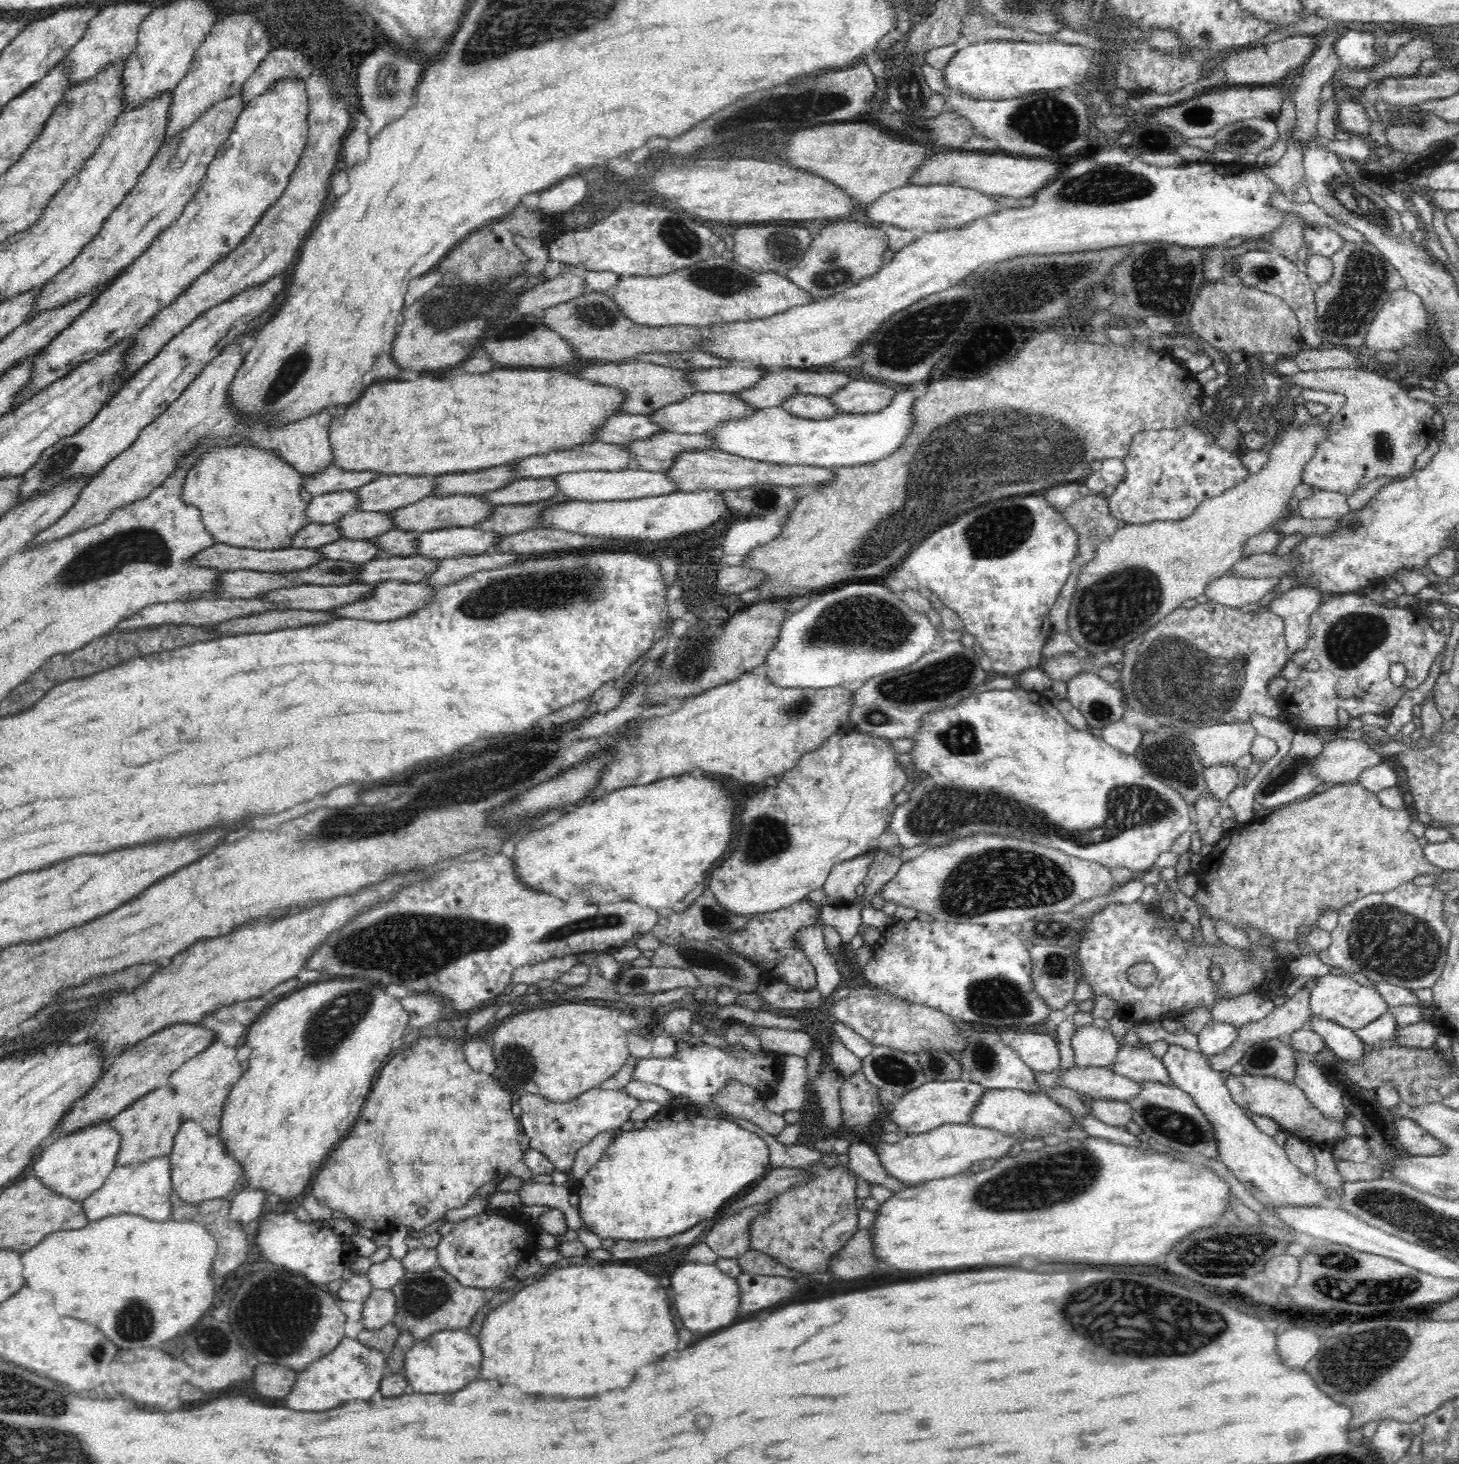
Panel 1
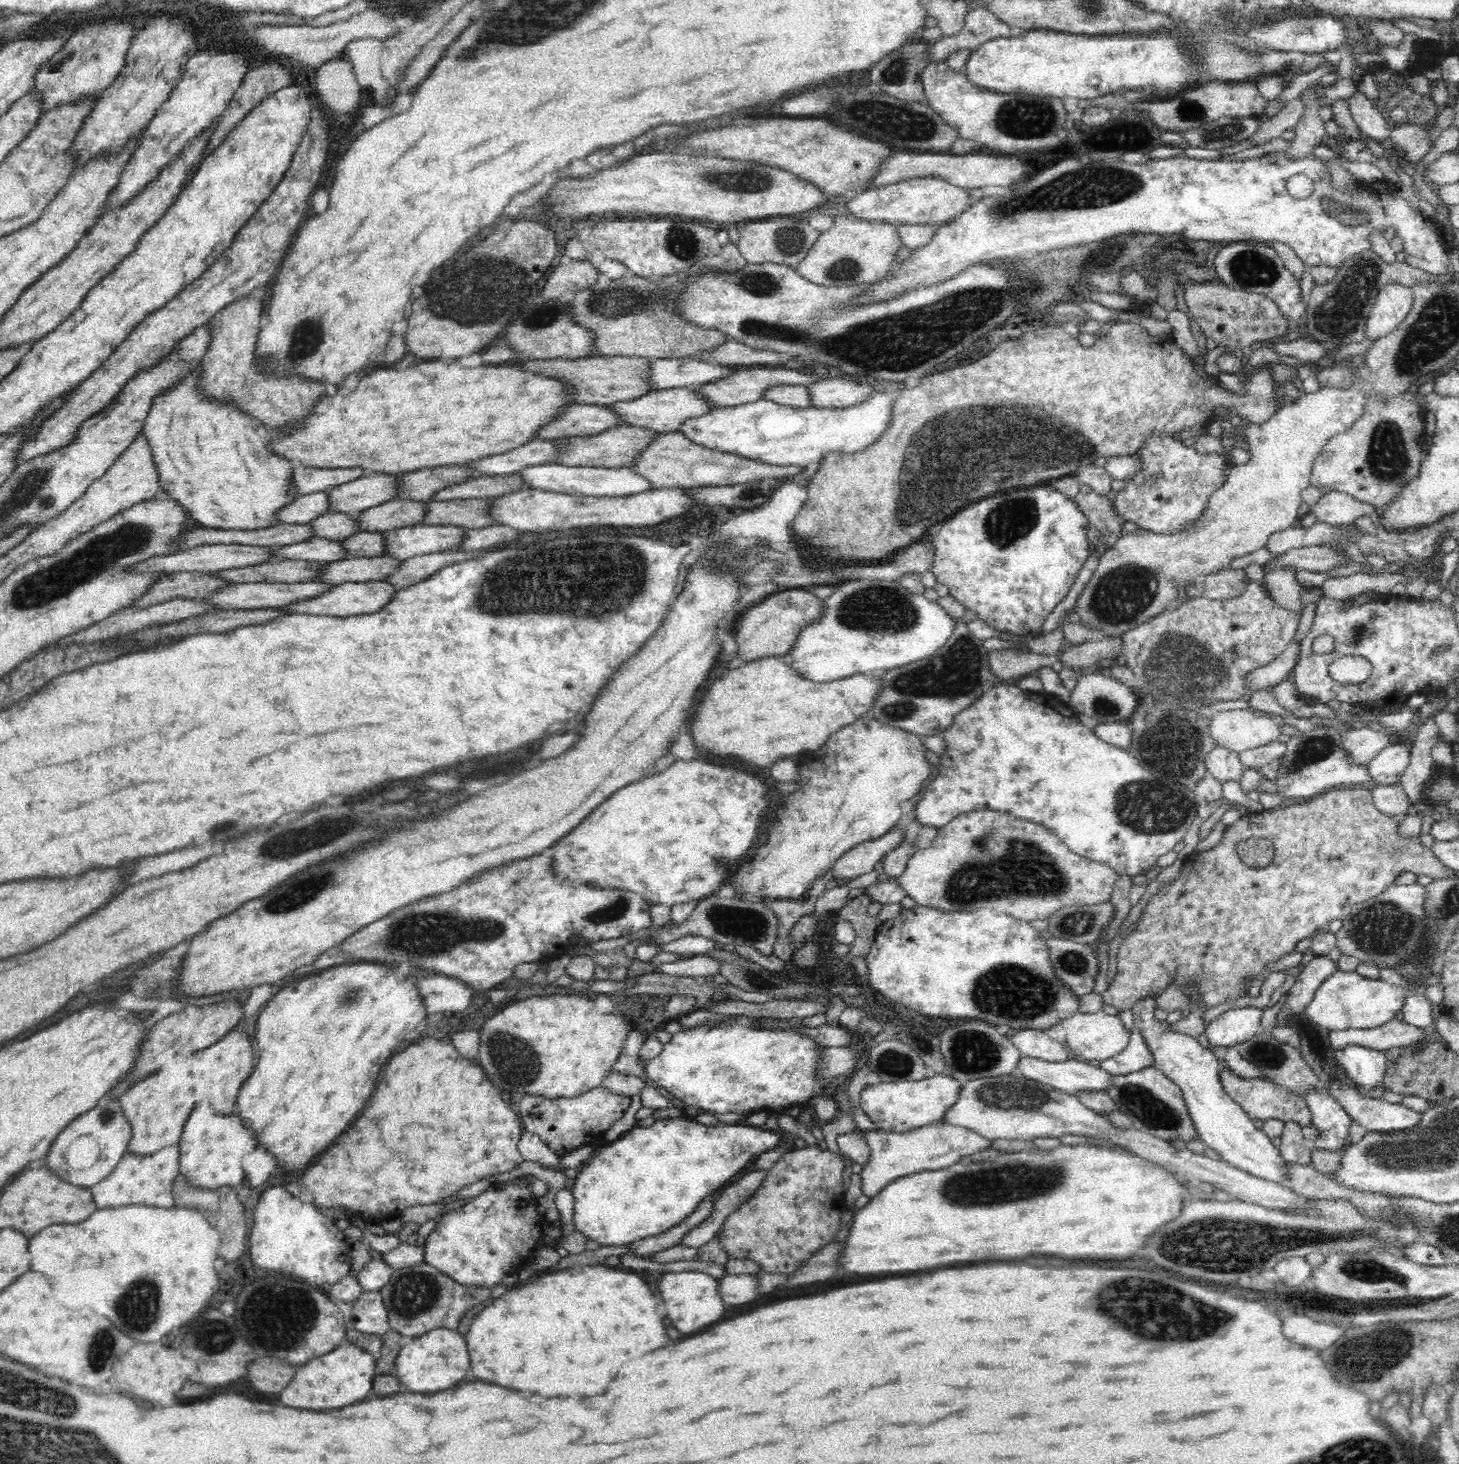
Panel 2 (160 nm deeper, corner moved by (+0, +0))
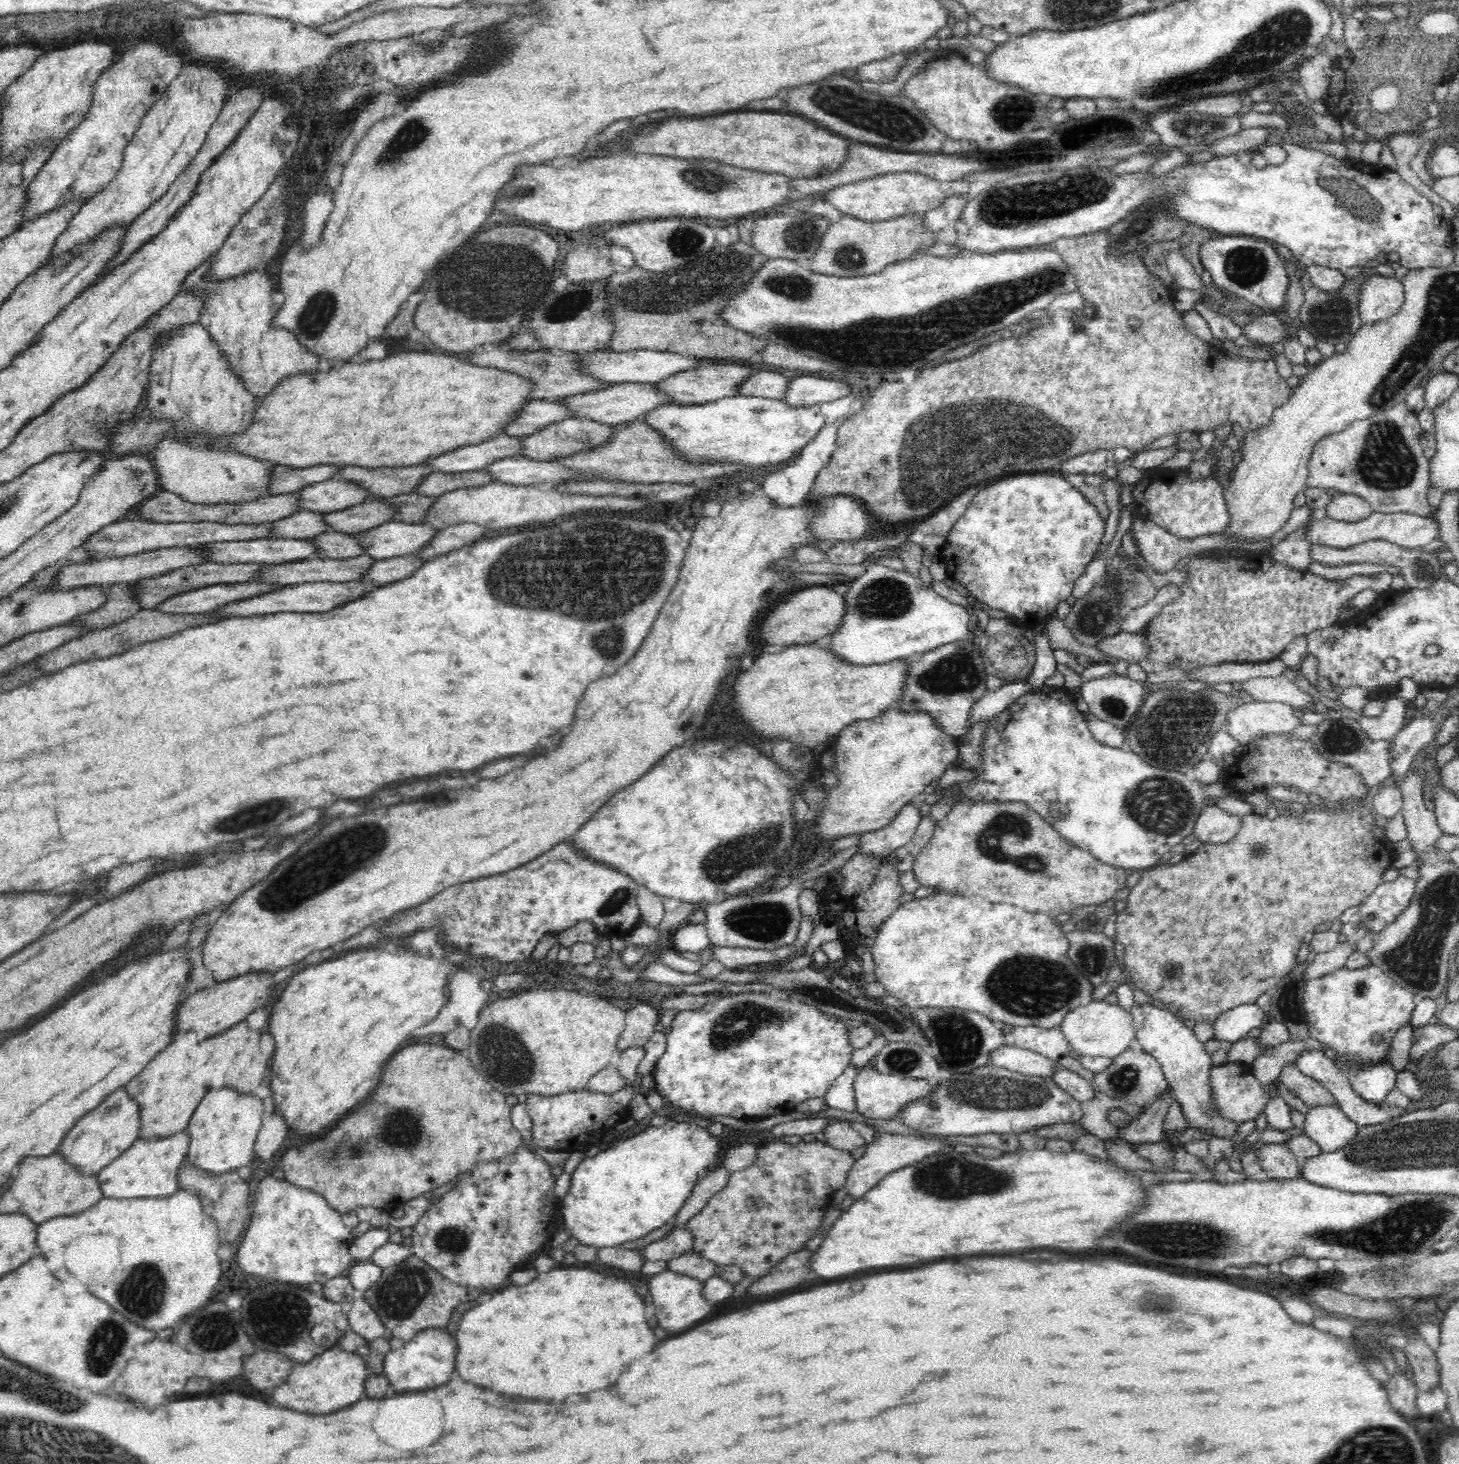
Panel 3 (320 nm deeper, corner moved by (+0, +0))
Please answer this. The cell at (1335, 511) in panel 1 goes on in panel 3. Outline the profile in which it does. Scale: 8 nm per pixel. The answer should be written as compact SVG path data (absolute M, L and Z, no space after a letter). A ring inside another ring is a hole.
M1341 493L1333 498L1326 508L1331 519L1356 522L1373 513L1371 505L1356 494Z

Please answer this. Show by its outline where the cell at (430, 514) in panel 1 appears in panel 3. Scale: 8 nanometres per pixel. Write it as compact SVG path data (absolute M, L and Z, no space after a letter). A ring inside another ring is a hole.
M372 500L350 506L346 510L328 512L323 514L324 522L332 531L353 535L354 533L368 530L392 521L395 508L387 502Z

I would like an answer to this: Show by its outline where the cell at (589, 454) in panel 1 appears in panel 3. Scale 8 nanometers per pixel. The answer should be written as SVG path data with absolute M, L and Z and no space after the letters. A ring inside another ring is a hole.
M500 433L495 438L486 439L468 448L456 448L456 452L446 452L428 460L428 466L441 473L463 473L481 471L495 460L521 456L521 442L518 437Z

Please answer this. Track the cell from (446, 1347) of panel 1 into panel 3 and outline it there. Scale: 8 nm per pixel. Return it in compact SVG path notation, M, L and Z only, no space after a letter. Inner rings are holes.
M434 1327L418 1332L412 1340L397 1350L386 1354L383 1364L383 1374L389 1380L391 1393L402 1394L404 1391L430 1391L443 1386L454 1376L457 1342L444 1329Z

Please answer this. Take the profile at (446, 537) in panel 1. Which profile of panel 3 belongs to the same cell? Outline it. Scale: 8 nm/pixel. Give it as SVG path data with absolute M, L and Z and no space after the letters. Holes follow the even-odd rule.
M388 521L353 534L363 552L375 559L417 553L439 531L424 524Z

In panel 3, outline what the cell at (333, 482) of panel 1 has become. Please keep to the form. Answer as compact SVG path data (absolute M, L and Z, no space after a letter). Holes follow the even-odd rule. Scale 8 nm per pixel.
M319 464L315 467L294 468L276 465L268 483L268 492L272 495L290 494L310 487L311 484L322 483L339 474L341 465Z

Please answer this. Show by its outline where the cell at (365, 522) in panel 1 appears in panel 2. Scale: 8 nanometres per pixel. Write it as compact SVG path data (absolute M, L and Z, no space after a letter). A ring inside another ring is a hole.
M330 511L307 523L314 537L327 538L334 541L344 540L354 533L362 531L359 530L355 514L332 513Z

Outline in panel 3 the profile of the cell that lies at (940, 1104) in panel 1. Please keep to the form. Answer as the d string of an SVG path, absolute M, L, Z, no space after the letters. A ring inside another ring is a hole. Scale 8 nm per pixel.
M861 1067L854 1081L855 1103L857 1111L865 1118L882 1120L897 1119L899 1112L914 1103L916 1099L931 1099L935 1085L924 1078L902 1077L901 1075L882 1074L874 1067Z

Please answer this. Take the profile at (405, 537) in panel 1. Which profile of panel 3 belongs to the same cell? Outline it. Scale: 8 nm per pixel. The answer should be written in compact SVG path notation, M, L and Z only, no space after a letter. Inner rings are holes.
M342 532L322 533L309 538L309 541L313 542L317 549L314 554L307 556L308 559L315 557L345 559L364 553L353 535Z

